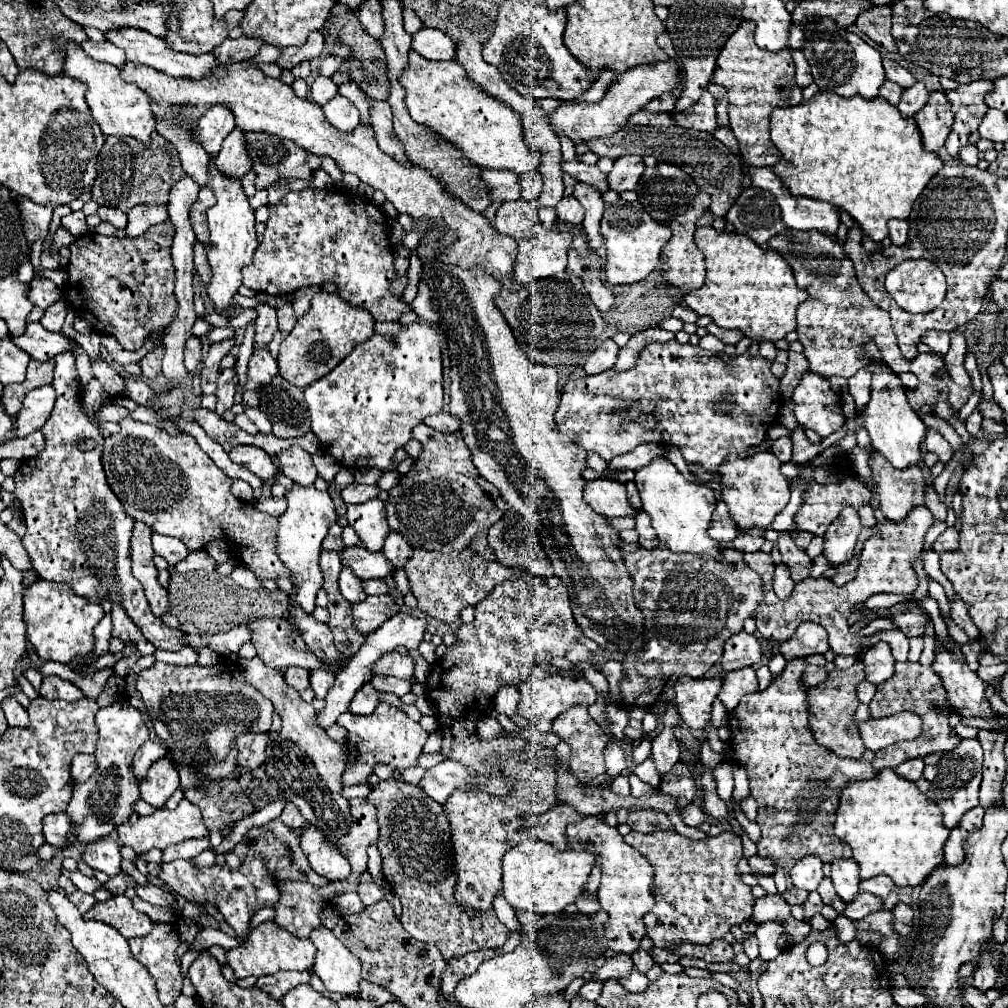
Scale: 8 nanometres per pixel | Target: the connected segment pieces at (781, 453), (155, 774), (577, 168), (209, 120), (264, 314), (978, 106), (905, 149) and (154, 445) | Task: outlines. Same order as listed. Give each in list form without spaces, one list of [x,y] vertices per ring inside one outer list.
[[[781,437],[781,439],[773,441],[773,445],[771,445],[771,451],[777,455],[777,459],[779,459],[781,463],[791,461],[791,449],[793,449],[791,437]]]
[[[167,757],[157,759],[151,767],[147,777],[139,783],[139,795],[151,807],[161,809],[165,807],[167,799],[179,789],[179,775],[173,763]]]
[[[575,159],[575,161],[561,161],[561,167],[567,175],[575,177],[577,181],[595,185],[601,193],[607,191],[607,177],[597,169],[597,165],[585,165]]]
[[[213,105],[207,109],[207,113],[199,119],[197,129],[195,129],[195,139],[199,139],[201,147],[215,157],[219,153],[219,147],[223,139],[235,129],[235,117],[231,117],[231,111],[225,107]]]
[[[259,305],[257,307],[257,321],[255,321],[255,339],[253,339],[253,347],[267,347],[267,343],[271,341],[273,333],[277,331],[277,317],[275,317],[275,309],[269,305]]]
[[[975,81],[969,85],[959,85],[955,91],[947,91],[947,99],[951,103],[951,111],[955,121],[951,125],[951,133],[945,141],[945,149],[951,157],[957,157],[959,149],[967,145],[969,133],[977,131],[983,115],[987,113],[985,95],[991,91],[991,81]]]
[[[815,93],[813,99],[795,107],[775,109],[771,113],[771,141],[781,151],[781,161],[775,163],[773,173],[789,189],[791,195],[803,195],[817,201],[827,201],[847,211],[863,233],[881,243],[887,235],[889,219],[907,219],[915,199],[921,195],[929,179],[943,167],[935,153],[923,151],[921,133],[913,119],[903,119],[899,109],[883,97],[839,97],[835,93]]]
[[[131,417],[121,419],[119,425],[121,425],[121,431],[117,435],[111,435],[105,439],[103,467],[105,467],[105,475],[107,475],[107,481],[113,489],[113,493],[119,497],[119,501],[125,505],[127,513],[135,521],[147,523],[155,533],[181,539],[189,551],[203,549],[213,537],[225,539],[231,555],[237,555],[237,559],[241,557],[243,565],[253,569],[253,573],[257,577],[275,579],[277,575],[289,575],[287,567],[283,567],[281,559],[275,553],[277,517],[261,513],[255,507],[251,507],[249,503],[243,503],[237,497],[233,497],[229,491],[233,479],[227,477],[209,459],[209,455],[197,445],[195,437],[191,437],[183,431],[179,435],[169,435],[169,433],[157,429],[155,425],[137,423]]]

